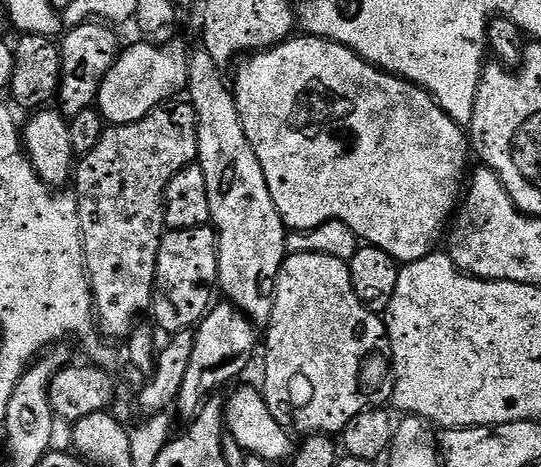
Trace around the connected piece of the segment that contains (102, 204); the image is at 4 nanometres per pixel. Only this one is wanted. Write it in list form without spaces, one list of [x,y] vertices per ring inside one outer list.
[[[170,102],[165,106],[157,107],[153,112],[148,113],[142,121],[132,122],[131,125],[107,127],[107,132],[95,142],[94,149],[83,160],[81,157],[76,164],[76,184],[78,180],[76,195],[78,197],[78,213],[82,222],[82,245],[86,250],[86,272],[90,275],[90,290],[94,294],[96,324],[100,332],[102,328],[102,332],[106,336],[129,337],[139,323],[138,315],[145,308],[147,311],[151,307],[154,299],[154,279],[156,278],[156,266],[158,265],[158,251],[160,250],[160,242],[164,235],[164,225],[166,223],[166,206],[164,203],[166,190],[174,181],[175,176],[187,171],[198,159],[198,115],[193,104],[189,102],[176,103],[178,102]]]

